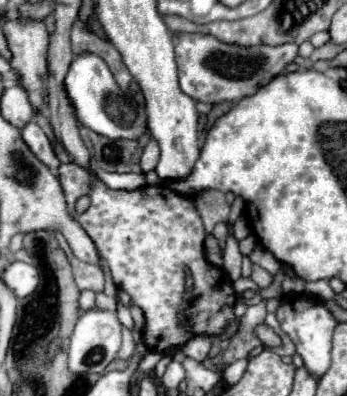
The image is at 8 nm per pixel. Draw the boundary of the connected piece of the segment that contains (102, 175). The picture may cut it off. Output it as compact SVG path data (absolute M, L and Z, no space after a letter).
M92 159L92 169L98 173L98 179L108 185L110 189L126 189L126 191L134 191L134 189L140 189L146 185L146 179L144 175L136 175L136 173L106 173L102 169L98 169L98 165L94 165L94 159Z

